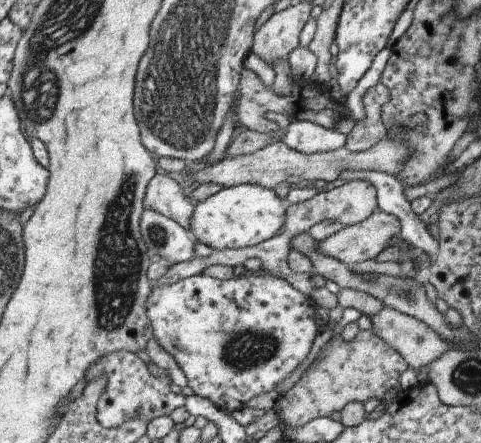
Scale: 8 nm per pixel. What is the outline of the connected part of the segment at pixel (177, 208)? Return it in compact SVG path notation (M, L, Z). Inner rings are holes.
M158 170L148 184L143 207L176 220L184 229L189 229L190 216L195 202L183 195L182 180Z

